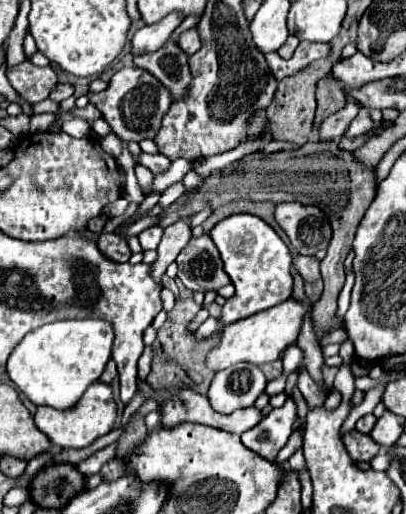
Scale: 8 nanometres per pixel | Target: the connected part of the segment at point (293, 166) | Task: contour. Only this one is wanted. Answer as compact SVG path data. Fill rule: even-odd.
M310 142L302 146L300 150L292 152L272 152L272 154L262 154L256 152L254 156L246 156L240 164L238 170L234 172L224 172L220 176L208 176L204 184L198 190L188 192L186 196L178 198L172 206L162 210L162 220L160 226L166 228L170 222L180 220L180 216L194 216L198 210L210 206L218 208L222 204L228 204L238 198L250 198L250 200L268 200L268 202L302 202L302 204L312 204L322 208L332 224L332 240L328 246L326 258L320 262L322 270L322 280L324 280L324 292L320 300L312 308L312 324L316 330L318 340L332 330L344 328L342 320L336 316L336 300L338 294L344 286L344 260L348 252L352 250L352 240L354 234L360 226L360 220L364 212L368 210L370 202L376 196L376 184L374 184L374 172L366 170L362 164L358 164L352 156L352 152L338 152L334 150L334 144L326 142Z

